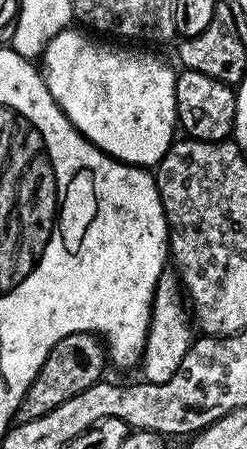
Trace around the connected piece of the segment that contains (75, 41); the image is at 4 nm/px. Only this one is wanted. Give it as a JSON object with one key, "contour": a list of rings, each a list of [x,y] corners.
{"contour":[[[65,29],[57,33],[53,39],[44,47],[42,56],[42,74],[46,85],[50,89],[50,97],[54,97],[56,104],[62,109],[62,113],[66,113],[66,117],[74,124],[84,136],[89,139],[92,144],[98,149],[102,149],[110,156],[111,159],[118,159],[121,163],[132,163],[135,167],[143,167],[145,169],[155,168],[156,164],[162,161],[164,154],[168,152],[169,147],[174,142],[174,136],[178,131],[176,122],[176,77],[177,72],[172,71],[172,67],[168,63],[163,63],[156,55],[151,55],[151,50],[140,49],[144,51],[131,51],[131,46],[116,45],[120,47],[111,47],[108,41],[101,41],[99,38],[93,37],[91,34],[85,33],[83,30],[72,31],[73,29]]]}

